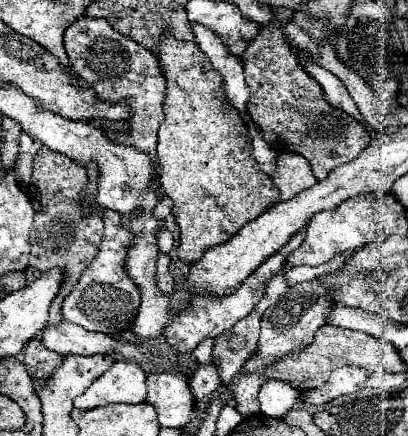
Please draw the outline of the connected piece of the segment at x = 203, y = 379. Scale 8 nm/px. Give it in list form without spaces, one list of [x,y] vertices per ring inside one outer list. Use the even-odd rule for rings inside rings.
[[[213,363],[209,365],[199,365],[199,369],[195,371],[195,375],[191,377],[191,393],[193,393],[193,399],[195,401],[201,401],[201,399],[207,399],[213,391],[219,389],[221,381],[219,381],[219,375],[217,375],[217,367]]]

